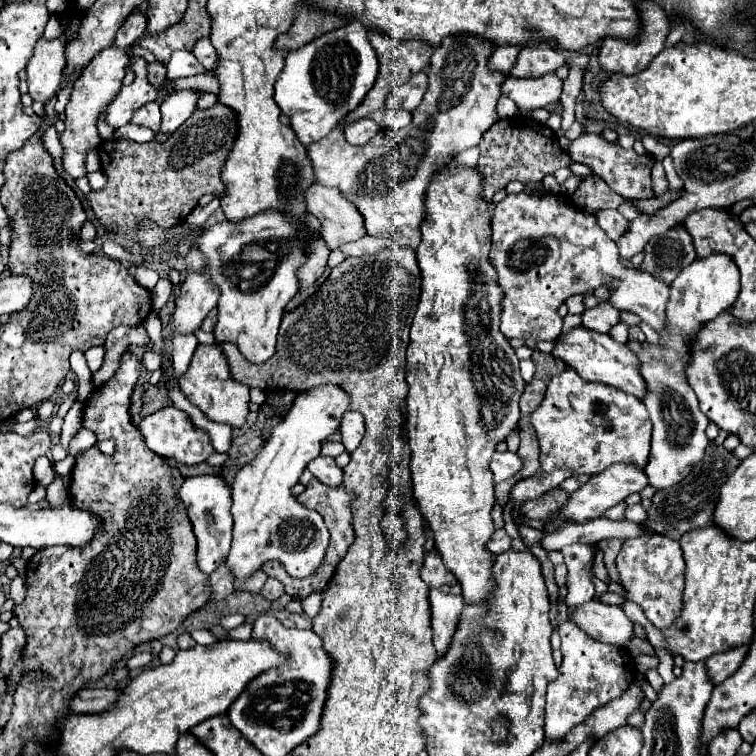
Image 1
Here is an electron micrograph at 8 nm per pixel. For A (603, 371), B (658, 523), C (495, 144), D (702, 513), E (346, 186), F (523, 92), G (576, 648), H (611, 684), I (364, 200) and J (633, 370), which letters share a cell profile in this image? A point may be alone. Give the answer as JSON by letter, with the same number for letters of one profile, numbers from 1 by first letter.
{"A":1,"B":2,"C":3,"D":2,"E":4,"F":5,"G":6,"H":6,"I":4,"J":1}

